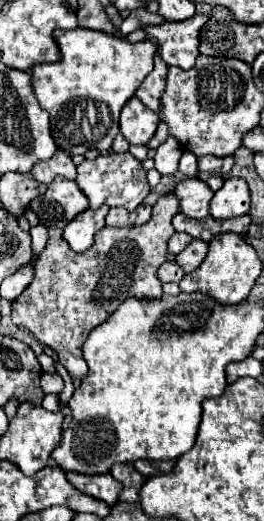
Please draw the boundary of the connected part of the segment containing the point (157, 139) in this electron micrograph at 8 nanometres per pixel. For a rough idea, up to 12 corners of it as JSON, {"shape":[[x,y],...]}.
{"shape":[[166,123],[158,125],[158,131],[146,147],[156,149],[168,139]]}

